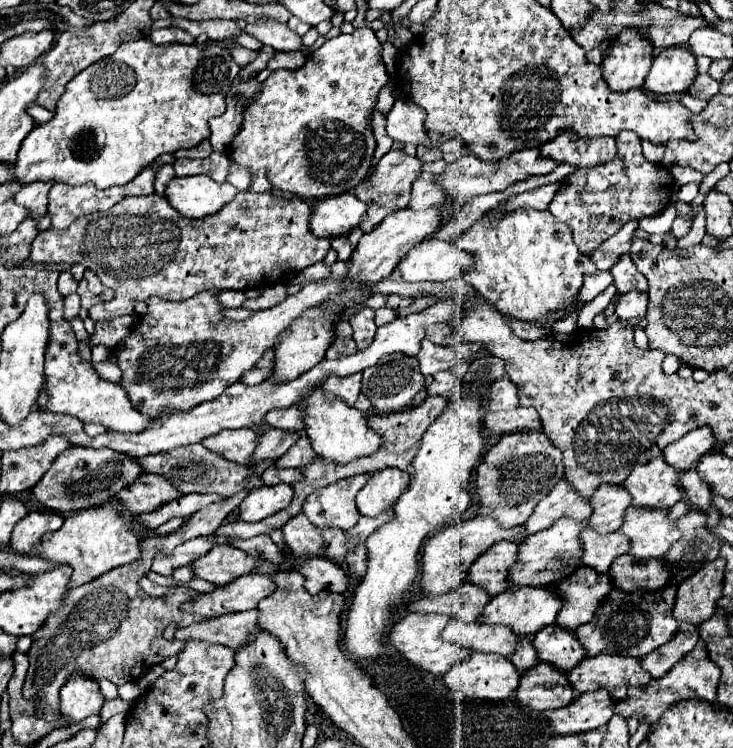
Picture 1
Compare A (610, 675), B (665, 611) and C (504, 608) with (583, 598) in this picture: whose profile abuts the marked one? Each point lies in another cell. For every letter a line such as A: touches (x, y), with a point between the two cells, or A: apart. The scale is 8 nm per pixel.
A: apart
B: touches (596, 611)
C: touches (560, 598)

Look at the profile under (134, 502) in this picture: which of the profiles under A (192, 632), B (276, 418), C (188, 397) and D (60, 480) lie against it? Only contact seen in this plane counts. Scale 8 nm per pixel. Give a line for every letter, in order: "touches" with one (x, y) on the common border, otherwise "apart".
A: apart
B: apart
C: apart
D: touches (129, 484)

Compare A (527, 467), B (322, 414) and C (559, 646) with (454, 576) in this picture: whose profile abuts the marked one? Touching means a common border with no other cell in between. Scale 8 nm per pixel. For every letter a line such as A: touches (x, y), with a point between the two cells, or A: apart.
A: touches (498, 523)
B: apart
C: apart

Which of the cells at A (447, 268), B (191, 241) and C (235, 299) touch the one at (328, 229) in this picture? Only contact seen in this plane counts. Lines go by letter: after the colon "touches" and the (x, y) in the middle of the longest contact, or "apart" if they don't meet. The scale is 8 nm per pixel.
A: apart
B: touches (310, 227)
C: apart

